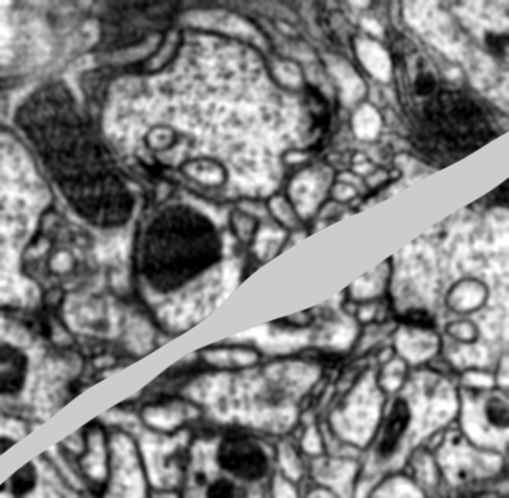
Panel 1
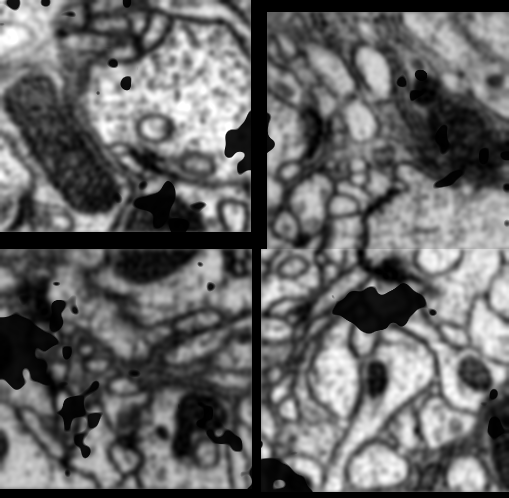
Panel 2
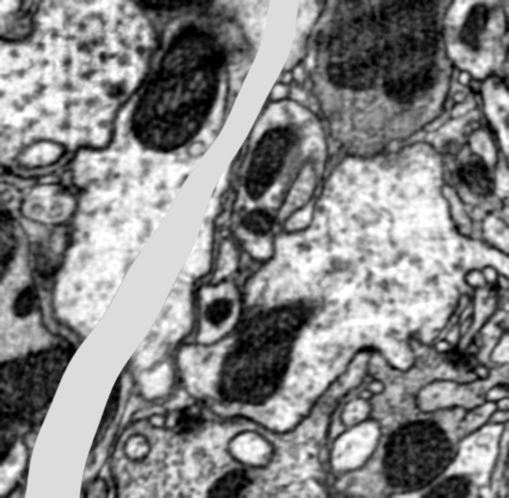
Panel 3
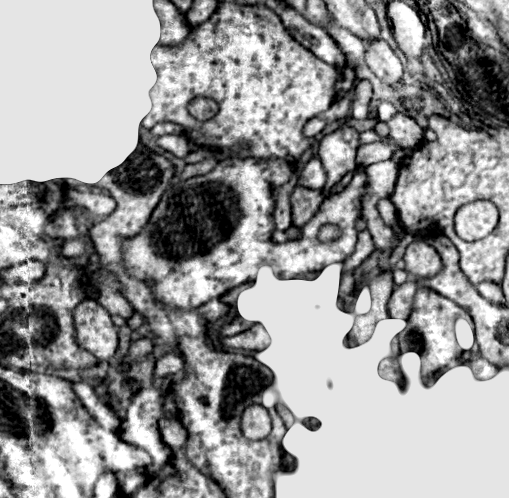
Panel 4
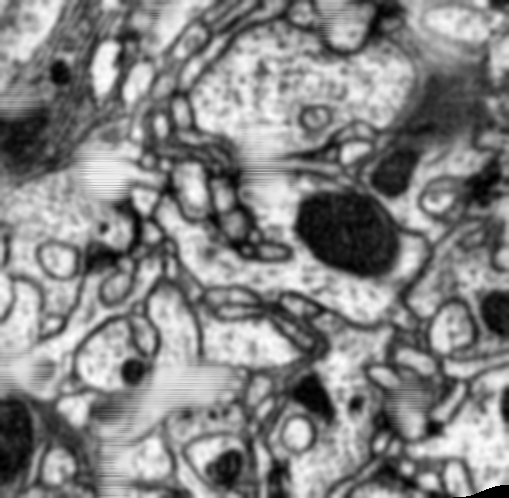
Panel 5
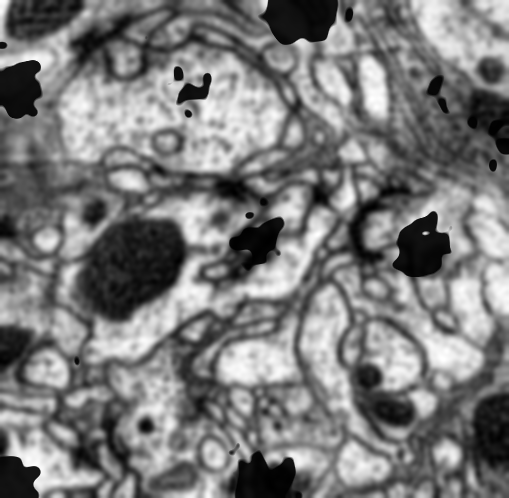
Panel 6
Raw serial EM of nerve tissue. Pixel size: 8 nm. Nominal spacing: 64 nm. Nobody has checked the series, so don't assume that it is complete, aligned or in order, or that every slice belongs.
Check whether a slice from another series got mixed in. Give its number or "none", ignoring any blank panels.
3

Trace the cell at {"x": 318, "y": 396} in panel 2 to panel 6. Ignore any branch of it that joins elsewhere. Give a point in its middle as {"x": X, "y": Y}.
{"x": 326, "y": 319}

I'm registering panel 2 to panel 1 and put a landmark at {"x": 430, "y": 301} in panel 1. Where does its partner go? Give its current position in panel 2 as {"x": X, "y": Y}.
{"x": 400, "y": 259}

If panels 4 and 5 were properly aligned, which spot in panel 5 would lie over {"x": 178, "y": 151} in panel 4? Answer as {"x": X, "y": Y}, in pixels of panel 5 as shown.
{"x": 347, "y": 158}

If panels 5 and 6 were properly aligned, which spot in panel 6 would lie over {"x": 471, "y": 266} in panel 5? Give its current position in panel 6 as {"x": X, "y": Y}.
{"x": 22, "y": 304}

